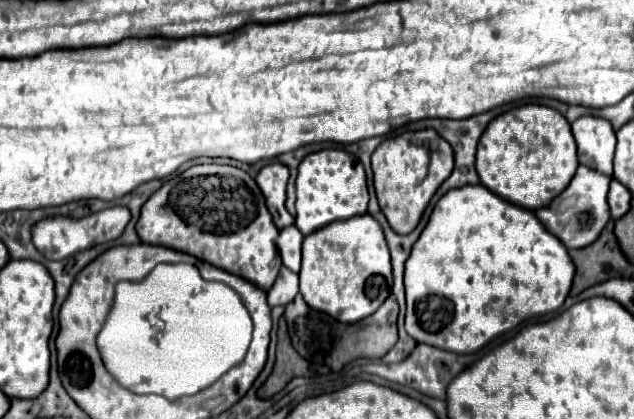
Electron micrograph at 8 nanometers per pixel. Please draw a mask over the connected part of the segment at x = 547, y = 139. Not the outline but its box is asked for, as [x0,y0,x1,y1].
[475,105,577,209]

